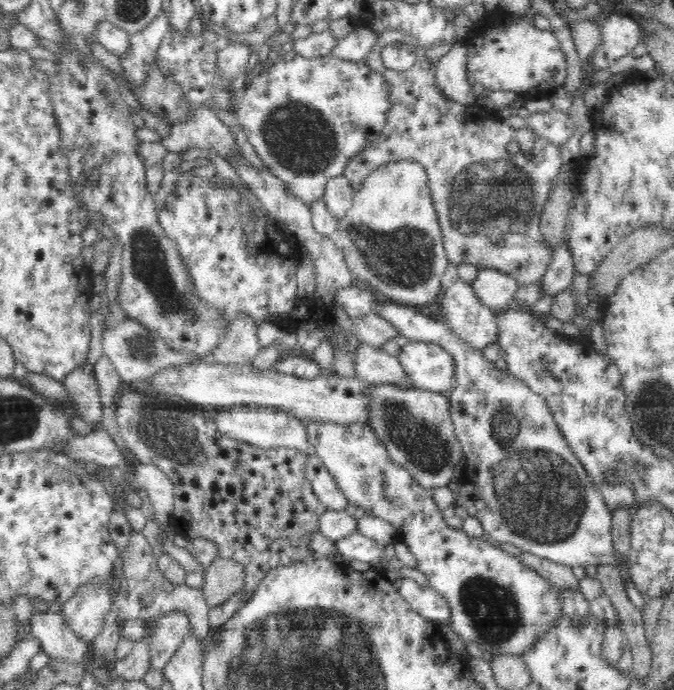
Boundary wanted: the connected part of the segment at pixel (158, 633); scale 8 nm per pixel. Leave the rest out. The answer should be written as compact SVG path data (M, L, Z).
M172 611L156 619L156 630L152 636L151 668L163 670L178 651L182 640L191 632L188 615L182 611Z

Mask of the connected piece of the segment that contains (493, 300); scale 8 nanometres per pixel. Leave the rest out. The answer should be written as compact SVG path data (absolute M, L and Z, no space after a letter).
M482 268L471 283L474 294L494 313L506 310L519 286L511 274L493 268Z

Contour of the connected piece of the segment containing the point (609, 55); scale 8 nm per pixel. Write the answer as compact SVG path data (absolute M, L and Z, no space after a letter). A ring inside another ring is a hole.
M608 14L600 21L601 46L608 62L632 54L640 44L642 28L634 14Z

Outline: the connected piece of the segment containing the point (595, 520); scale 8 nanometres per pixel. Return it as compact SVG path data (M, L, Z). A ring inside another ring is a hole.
M381 298L374 308L374 314L390 322L400 331L403 339L432 342L454 357L455 387L447 393L449 413L466 460L458 476L458 494L454 497L454 505L464 507L470 517L479 520L485 537L494 544L510 543L523 552L570 568L608 564L620 566L611 534L612 514L607 509L604 497L555 424L548 403L525 382L496 368L494 362L488 361L482 352L472 348L450 329L446 320L436 320L424 308Z

